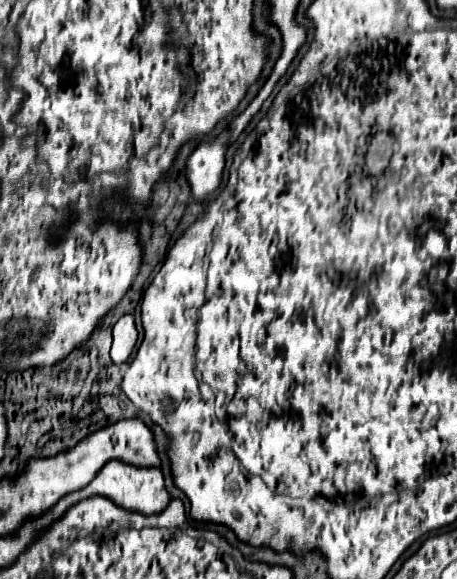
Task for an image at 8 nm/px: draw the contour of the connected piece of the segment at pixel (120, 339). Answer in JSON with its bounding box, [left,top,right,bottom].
[112,316,138,366]

